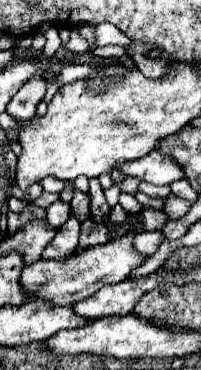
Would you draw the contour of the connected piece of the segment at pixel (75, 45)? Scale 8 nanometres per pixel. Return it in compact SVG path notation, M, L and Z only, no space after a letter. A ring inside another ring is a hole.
M71 31L71 37L69 37L69 41L63 47L67 51L71 51L71 53L85 53L85 51L89 51L89 43L77 31Z

